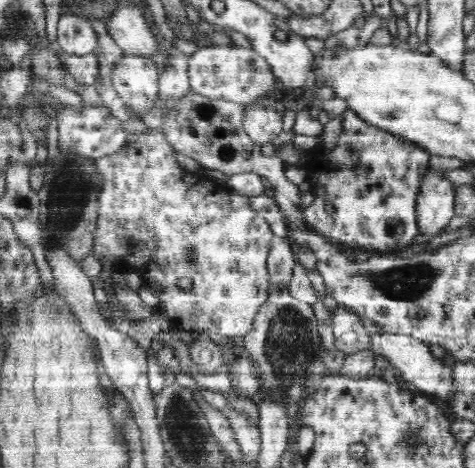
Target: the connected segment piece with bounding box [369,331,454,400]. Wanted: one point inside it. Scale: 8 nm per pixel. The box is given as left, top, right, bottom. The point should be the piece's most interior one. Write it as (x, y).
(419, 369)

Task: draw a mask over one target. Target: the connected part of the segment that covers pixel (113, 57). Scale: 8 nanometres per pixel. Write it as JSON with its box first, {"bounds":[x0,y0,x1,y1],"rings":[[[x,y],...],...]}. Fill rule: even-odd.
{"bounds":[90,20,125,87],"rings":[[[92,20],[90,26],[95,32],[95,40],[98,43],[98,46],[94,48],[94,54],[98,57],[98,64],[100,64],[99,75],[106,84],[112,87],[111,68],[119,58],[122,58],[125,52],[110,35],[110,29],[104,30],[102,20]]]}

